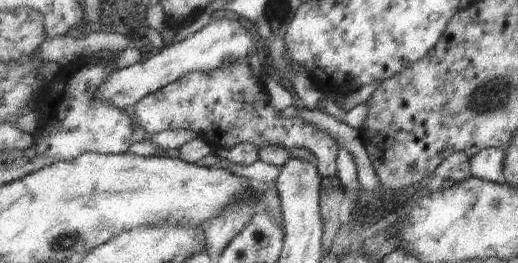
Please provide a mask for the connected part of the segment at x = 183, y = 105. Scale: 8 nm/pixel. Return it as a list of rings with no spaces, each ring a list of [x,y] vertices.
[[[247,61],[219,67],[217,71],[197,71],[185,75],[160,91],[147,95],[131,112],[136,124],[151,135],[173,129],[195,131],[216,149],[235,147],[241,143],[255,143],[260,149],[267,145],[281,145],[289,150],[304,147],[317,158],[323,177],[337,176],[339,143],[303,119],[281,117],[269,103],[262,77],[253,75]]]

